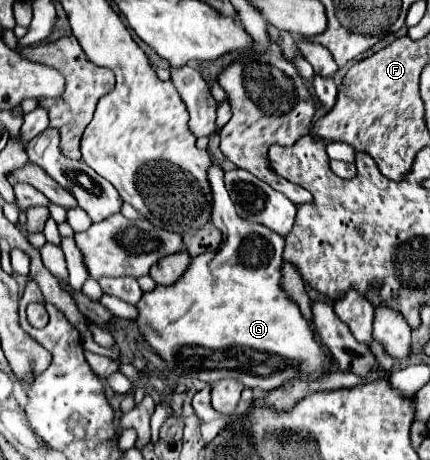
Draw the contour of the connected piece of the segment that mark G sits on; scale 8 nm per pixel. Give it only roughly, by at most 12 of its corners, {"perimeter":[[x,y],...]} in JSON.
{"perimeter":[[209,168],[207,268],[137,306],[181,378],[269,392],[333,358],[279,286],[281,234]]}

